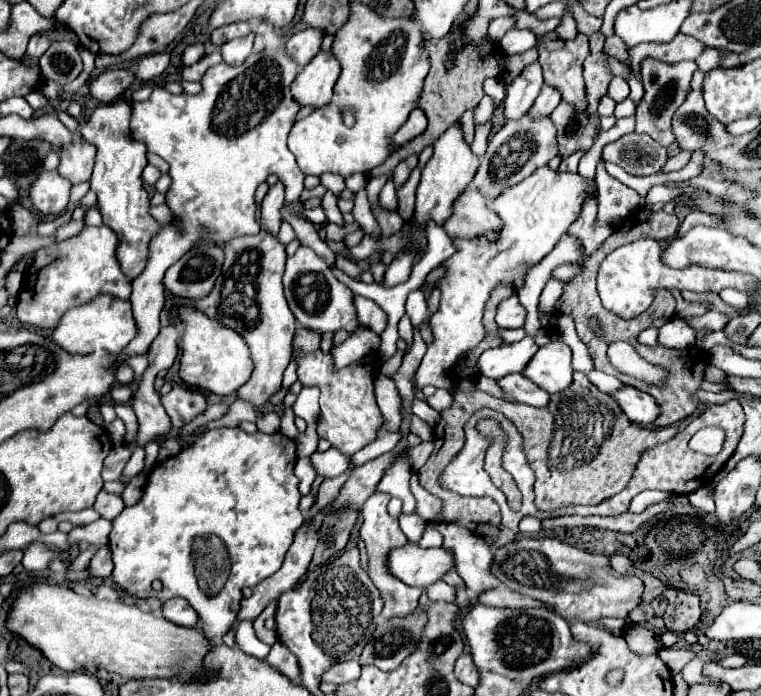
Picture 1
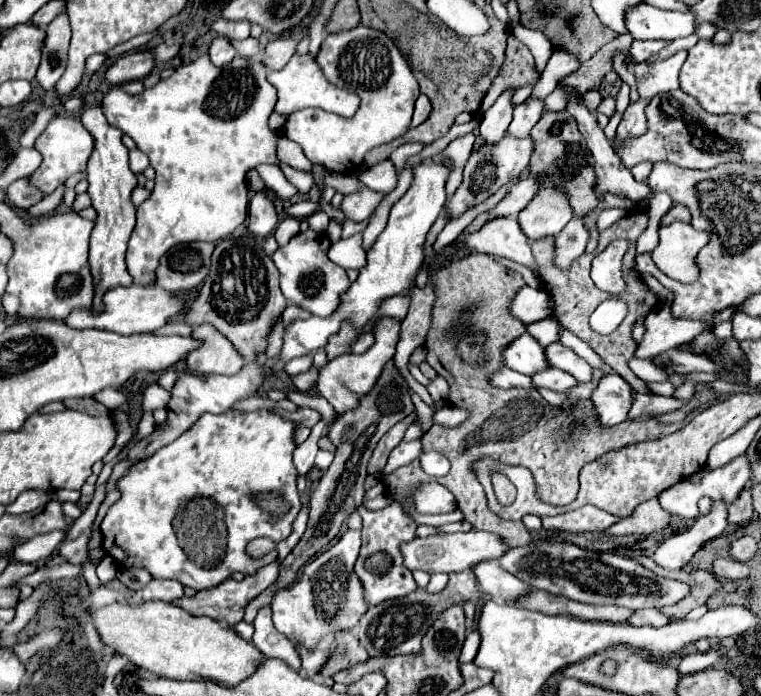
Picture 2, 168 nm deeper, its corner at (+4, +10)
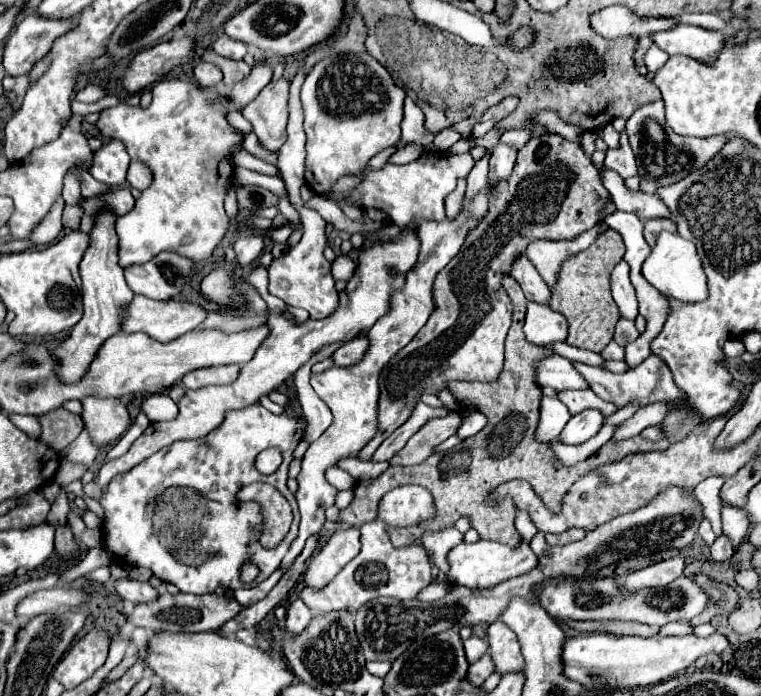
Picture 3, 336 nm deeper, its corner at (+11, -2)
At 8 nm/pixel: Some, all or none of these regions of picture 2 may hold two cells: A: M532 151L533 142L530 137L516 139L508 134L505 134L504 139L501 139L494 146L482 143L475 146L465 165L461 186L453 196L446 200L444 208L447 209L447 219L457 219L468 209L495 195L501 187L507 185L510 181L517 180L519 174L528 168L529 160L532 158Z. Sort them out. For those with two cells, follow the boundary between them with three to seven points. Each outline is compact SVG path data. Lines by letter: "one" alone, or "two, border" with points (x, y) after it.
A: one

